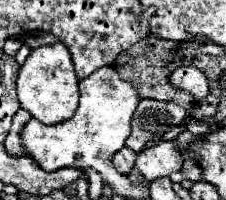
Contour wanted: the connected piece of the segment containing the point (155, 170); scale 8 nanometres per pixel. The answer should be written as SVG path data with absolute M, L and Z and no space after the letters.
M157 141L157 145L153 145L151 149L145 147L137 153L131 177L143 177L145 181L153 181L171 175L173 171L179 171L181 165L183 155L175 141Z

